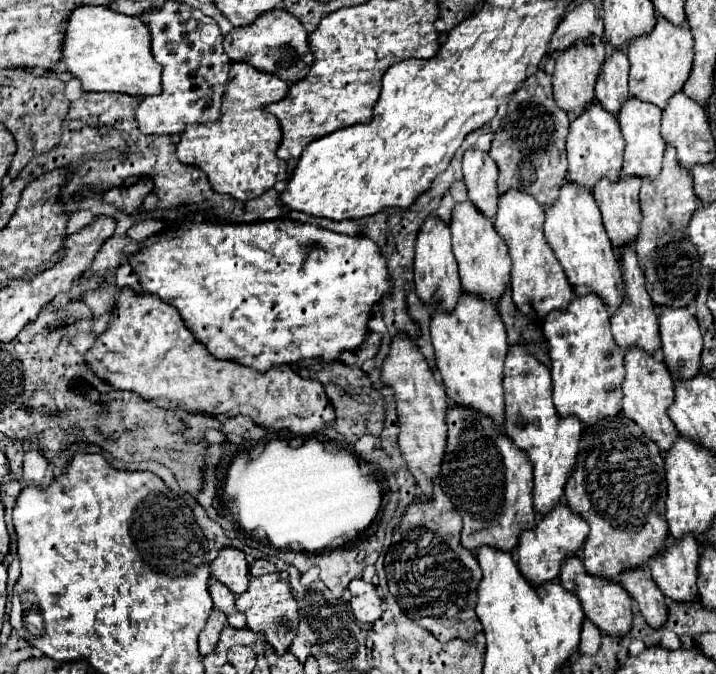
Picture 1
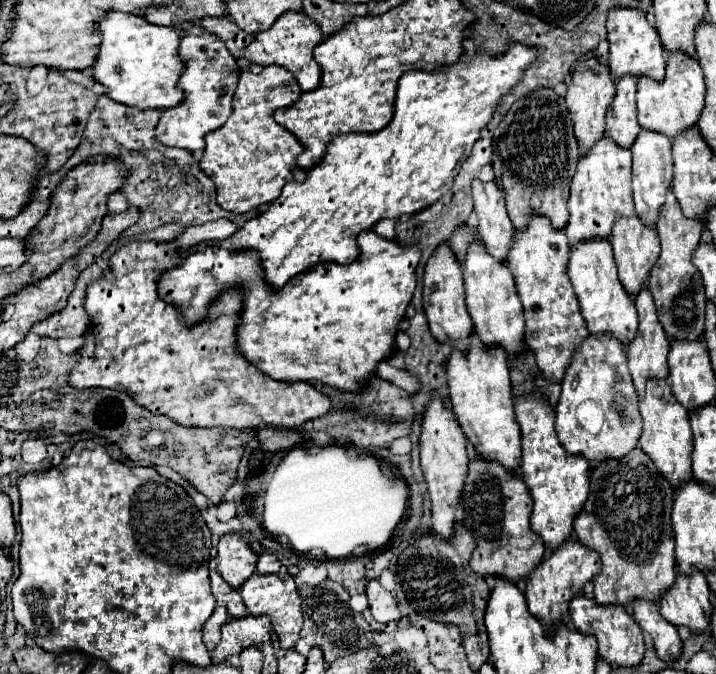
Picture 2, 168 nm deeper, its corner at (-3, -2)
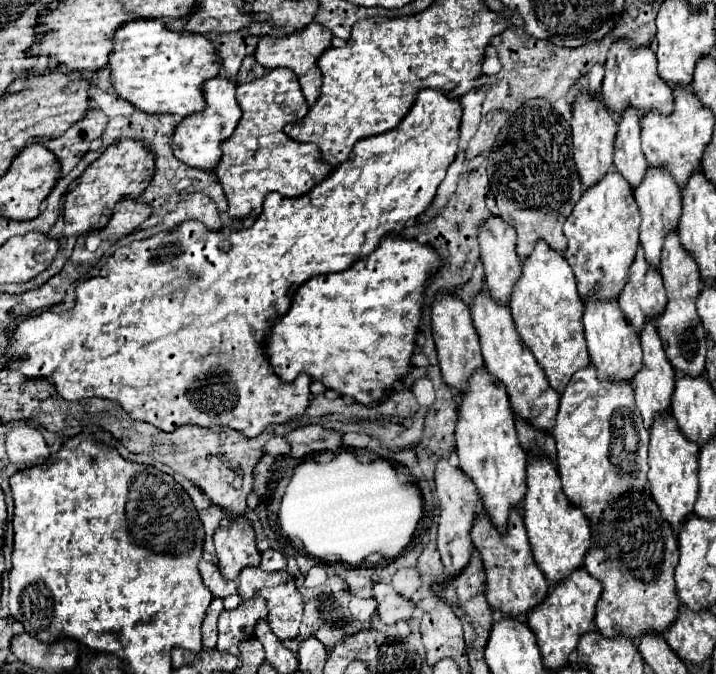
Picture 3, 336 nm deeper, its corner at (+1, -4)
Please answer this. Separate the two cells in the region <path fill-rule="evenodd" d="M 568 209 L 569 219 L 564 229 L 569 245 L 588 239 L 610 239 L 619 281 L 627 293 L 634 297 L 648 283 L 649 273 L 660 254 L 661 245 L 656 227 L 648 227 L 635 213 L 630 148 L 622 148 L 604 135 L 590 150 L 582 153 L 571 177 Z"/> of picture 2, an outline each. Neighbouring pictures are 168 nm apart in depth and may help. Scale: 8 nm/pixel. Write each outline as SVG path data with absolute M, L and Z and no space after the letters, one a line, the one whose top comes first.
M604 135L590 150L582 153L571 177L568 209L569 219L564 229L569 245L588 239L610 239L613 223L618 216L636 214L632 196L630 148L622 148L612 138Z
M639 215L618 216L613 223L610 243L614 252L614 260L618 268L619 281L623 284L627 293L634 297L639 289L648 283L653 264L660 254L661 245L656 227L648 227Z

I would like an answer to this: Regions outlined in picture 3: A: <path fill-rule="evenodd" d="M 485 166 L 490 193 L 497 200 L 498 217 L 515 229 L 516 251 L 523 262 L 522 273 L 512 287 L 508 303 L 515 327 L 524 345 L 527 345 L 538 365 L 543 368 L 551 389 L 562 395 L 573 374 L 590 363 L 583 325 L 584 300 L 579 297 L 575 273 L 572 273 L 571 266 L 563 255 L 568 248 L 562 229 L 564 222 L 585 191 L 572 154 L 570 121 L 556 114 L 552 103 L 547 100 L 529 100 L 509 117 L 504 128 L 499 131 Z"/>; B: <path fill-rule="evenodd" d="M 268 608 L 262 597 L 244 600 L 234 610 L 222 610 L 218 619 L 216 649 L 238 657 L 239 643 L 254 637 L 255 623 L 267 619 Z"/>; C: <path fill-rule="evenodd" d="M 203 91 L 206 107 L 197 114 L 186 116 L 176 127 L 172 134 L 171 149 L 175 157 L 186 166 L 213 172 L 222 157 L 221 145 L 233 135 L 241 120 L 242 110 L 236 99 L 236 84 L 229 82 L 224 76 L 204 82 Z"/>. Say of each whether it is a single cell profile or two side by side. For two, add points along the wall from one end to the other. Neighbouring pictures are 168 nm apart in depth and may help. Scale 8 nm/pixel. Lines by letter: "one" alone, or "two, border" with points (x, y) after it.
A: two, border (562, 254), (541, 239), (534, 245), (531, 252), (522, 259)
B: one
C: one

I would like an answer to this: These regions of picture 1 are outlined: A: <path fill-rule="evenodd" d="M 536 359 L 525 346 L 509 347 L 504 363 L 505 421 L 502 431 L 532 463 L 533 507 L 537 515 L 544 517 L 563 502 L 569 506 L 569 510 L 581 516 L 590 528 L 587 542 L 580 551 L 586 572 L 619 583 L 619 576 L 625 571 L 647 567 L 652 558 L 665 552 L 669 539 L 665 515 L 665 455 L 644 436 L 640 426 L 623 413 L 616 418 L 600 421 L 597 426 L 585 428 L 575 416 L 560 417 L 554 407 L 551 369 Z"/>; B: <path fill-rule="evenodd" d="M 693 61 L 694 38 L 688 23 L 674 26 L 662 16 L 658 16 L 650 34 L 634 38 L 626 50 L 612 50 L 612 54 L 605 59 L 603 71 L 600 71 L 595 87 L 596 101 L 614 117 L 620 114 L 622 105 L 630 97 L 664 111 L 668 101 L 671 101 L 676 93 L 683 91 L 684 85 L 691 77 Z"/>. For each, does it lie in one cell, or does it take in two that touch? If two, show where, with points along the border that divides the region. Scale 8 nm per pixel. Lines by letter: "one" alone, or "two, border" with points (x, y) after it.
A: two, border (584, 428), (578, 442), (575, 467), (565, 483), (564, 501)
B: two, border (626, 50), (626, 56), (630, 64), (628, 70), (628, 90), (631, 96)

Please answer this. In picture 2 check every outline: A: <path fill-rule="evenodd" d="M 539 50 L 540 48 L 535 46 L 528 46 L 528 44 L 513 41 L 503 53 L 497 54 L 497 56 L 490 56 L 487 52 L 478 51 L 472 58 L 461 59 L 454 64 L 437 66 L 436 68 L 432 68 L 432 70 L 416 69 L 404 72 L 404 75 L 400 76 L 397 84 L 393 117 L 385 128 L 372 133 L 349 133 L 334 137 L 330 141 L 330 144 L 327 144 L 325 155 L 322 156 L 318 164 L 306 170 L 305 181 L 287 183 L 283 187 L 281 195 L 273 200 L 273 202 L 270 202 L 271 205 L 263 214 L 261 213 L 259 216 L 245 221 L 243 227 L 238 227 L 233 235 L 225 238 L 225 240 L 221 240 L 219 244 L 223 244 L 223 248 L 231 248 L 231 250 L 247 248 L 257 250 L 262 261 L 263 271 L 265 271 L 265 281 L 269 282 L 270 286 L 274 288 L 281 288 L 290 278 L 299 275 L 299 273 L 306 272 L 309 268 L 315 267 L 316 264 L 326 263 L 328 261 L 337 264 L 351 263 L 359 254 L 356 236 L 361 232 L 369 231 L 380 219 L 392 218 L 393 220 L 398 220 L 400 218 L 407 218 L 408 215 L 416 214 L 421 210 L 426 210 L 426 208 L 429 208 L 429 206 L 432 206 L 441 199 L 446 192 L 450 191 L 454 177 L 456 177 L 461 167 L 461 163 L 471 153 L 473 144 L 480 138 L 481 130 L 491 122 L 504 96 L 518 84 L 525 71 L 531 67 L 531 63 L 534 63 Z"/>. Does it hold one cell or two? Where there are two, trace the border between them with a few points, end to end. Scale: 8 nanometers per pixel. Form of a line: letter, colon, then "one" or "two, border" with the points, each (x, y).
A: one

